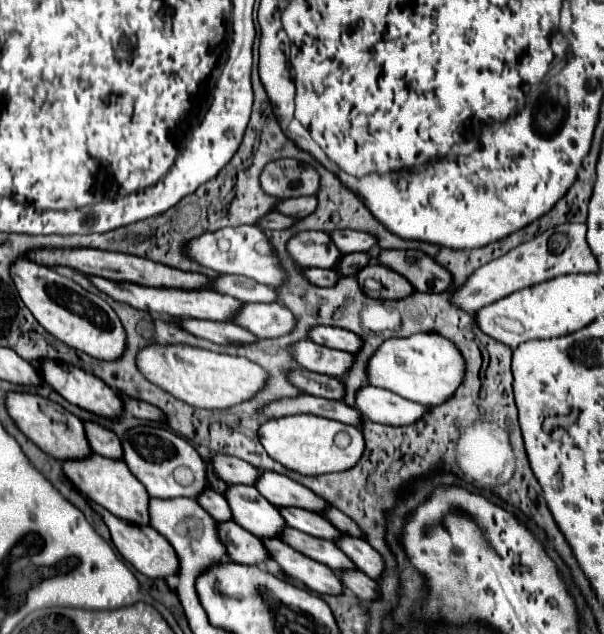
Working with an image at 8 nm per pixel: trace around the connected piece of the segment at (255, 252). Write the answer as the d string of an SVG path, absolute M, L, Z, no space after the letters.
M235 226L221 228L217 232L205 232L199 238L193 238L183 248L185 256L205 268L211 268L219 274L239 274L253 278L267 286L281 286L285 280L285 272L281 270L273 248L269 248L269 240L257 226Z

